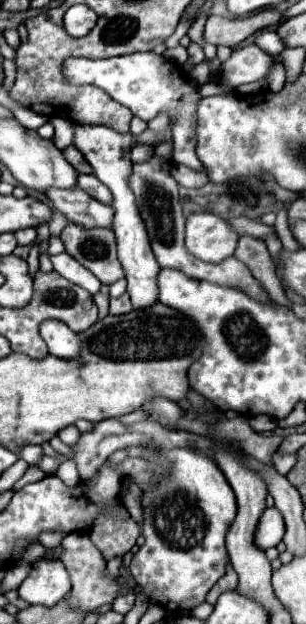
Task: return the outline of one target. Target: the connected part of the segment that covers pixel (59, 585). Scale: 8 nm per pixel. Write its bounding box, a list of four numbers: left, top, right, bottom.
[17,559,71,607]

